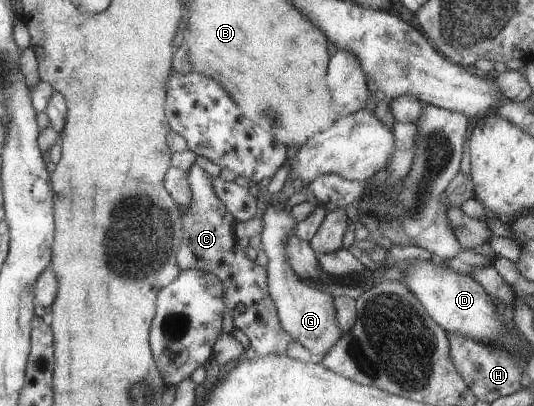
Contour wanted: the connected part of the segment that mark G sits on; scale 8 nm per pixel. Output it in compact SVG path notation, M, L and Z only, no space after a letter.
M277 192L268 197L263 214L263 231L260 234L261 246L268 257L266 268L268 287L274 300L281 326L318 359L322 359L342 337L332 294L320 290L312 283L303 280L293 269L287 254L287 243L295 233L297 219L292 215L284 201L289 199L284 193Z

